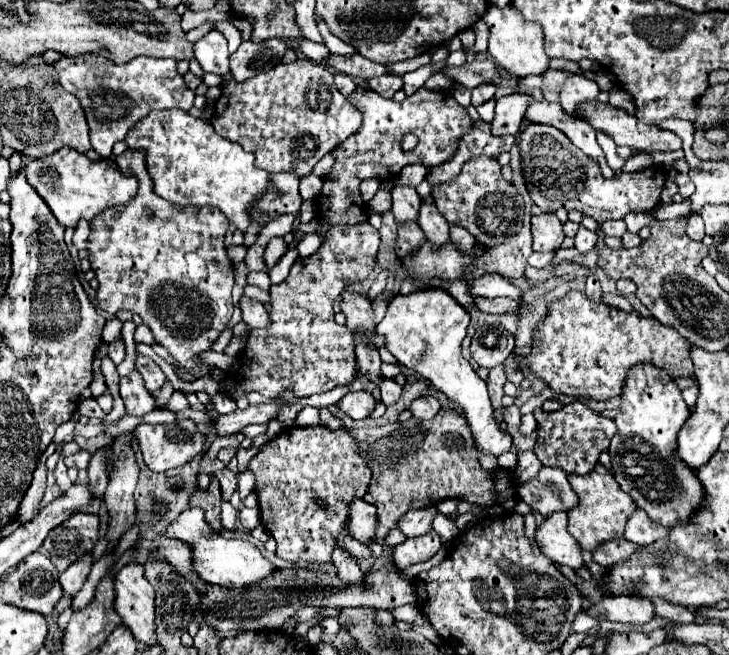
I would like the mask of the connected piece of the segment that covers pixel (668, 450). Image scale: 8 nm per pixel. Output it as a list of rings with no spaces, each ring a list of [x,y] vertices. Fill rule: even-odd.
[[[638,364],[632,372],[628,372],[620,398],[620,412],[614,418],[618,432],[614,434],[608,450],[616,482],[632,496],[636,506],[642,508],[650,520],[656,520],[664,528],[670,530],[676,524],[690,522],[690,518],[702,508],[706,490],[696,472],[684,464],[676,452],[678,432],[690,416],[680,388],[658,368]]]

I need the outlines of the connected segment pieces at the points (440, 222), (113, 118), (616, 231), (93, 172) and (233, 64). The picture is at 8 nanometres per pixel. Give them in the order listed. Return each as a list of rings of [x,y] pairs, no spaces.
[[[422,204],[418,226],[424,230],[428,242],[430,242],[434,248],[440,248],[442,244],[446,244],[446,242],[450,240],[450,226],[448,226],[448,222],[436,212],[436,206],[434,206],[434,204]]]
[[[80,54],[74,58],[62,56],[54,64],[54,68],[60,76],[62,88],[78,98],[90,126],[92,148],[102,158],[110,158],[114,142],[124,140],[128,130],[144,116],[148,116],[150,110],[156,108],[190,110],[196,96],[184,84],[184,78],[176,70],[176,60],[172,58],[138,56],[128,64],[116,64],[108,58]]]
[[[608,220],[608,222],[600,224],[600,230],[606,236],[622,236],[626,232],[626,224],[624,224],[624,220]]]
[[[60,148],[60,152],[54,152],[52,156],[46,156],[44,160],[32,160],[24,166],[24,172],[28,176],[28,182],[34,186],[34,190],[50,206],[56,220],[66,228],[76,228],[80,218],[92,220],[94,216],[98,216],[100,212],[104,212],[110,206],[128,204],[128,200],[132,200],[138,192],[138,178],[122,174],[114,160],[96,160],[96,162],[92,162],[88,156],[78,154],[74,148]]]
[[[264,40],[260,44],[254,42],[242,42],[240,48],[230,56],[230,70],[234,80],[242,82],[258,72],[266,72],[282,62],[282,56],[286,52],[286,44],[280,44],[280,40]]]

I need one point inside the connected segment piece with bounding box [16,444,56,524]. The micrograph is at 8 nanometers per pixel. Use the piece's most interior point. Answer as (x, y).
(29, 505)

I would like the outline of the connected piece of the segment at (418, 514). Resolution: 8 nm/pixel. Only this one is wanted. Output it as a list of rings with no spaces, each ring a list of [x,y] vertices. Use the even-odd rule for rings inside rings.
[[[428,506],[428,508],[420,508],[420,510],[412,510],[404,516],[404,520],[400,520],[398,528],[408,536],[422,536],[424,532],[432,530],[432,522],[436,516],[436,506]]]

